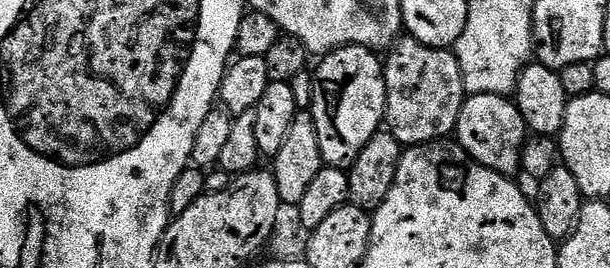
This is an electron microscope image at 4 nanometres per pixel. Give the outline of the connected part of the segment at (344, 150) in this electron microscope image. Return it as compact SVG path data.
M342 46L339 50L332 50L330 54L322 59L323 62L316 70L313 70L313 100L311 101L311 115L317 124L317 141L321 143L321 156L323 157L324 166L338 166L340 168L349 168L357 160L357 156L361 152L361 148L365 148L365 144L369 144L369 140L374 134L380 133L381 127L385 122L387 112L387 89L385 88L385 80L383 79L384 63L381 61L380 55L374 50L366 50L363 46Z

